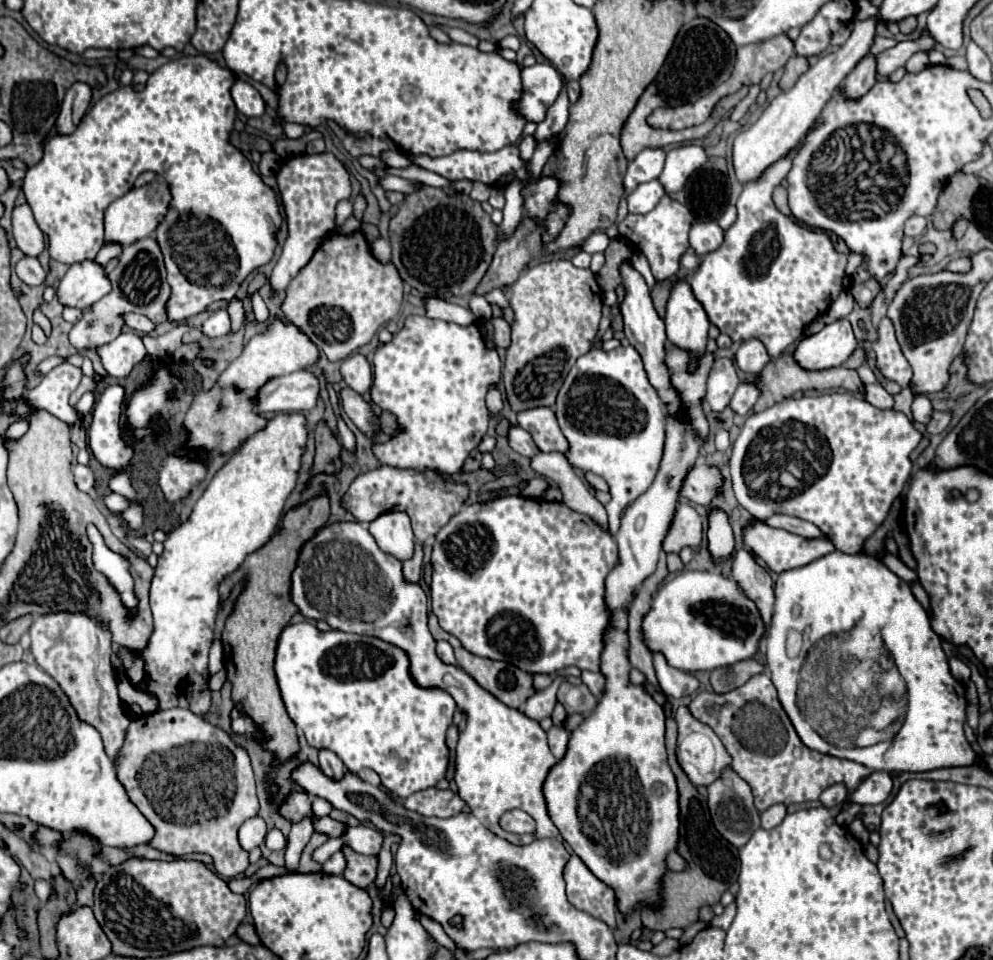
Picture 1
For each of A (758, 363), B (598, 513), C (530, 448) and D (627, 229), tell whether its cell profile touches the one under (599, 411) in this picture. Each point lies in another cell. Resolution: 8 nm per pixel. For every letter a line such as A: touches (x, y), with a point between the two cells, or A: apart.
A: apart
B: touches (570, 463)
C: apart
D: apart

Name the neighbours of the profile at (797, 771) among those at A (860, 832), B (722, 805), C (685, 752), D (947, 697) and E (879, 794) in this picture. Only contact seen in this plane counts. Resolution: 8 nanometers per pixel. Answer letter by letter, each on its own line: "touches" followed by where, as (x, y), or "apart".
A: apart
B: touches (748, 784)
C: touches (713, 731)
D: touches (832, 755)
E: touches (860, 783)

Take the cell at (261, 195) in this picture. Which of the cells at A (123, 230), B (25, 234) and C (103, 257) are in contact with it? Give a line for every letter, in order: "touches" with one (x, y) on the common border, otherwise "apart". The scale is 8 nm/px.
A: touches (106, 208)
B: touches (37, 224)
C: touches (98, 252)

